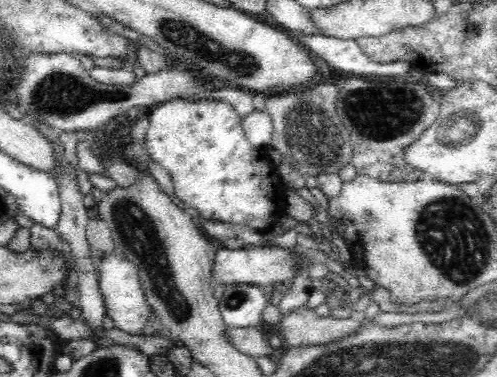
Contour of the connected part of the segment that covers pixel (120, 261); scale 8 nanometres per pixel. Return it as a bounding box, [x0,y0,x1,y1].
[98,252,152,335]

